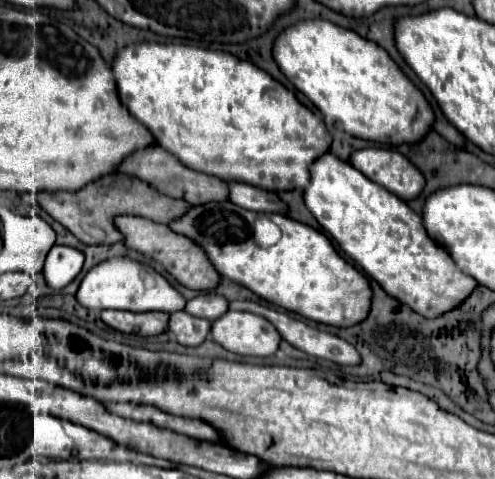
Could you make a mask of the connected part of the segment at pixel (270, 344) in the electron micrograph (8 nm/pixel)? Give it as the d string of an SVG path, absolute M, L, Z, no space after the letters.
M227 311L213 321L213 339L227 351L251 357L271 357L281 343L279 331L255 313Z

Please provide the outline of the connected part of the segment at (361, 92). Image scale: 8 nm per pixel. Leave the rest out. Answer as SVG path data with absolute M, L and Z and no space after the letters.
M301 21L275 39L273 57L285 77L337 129L385 145L421 141L435 123L425 95L411 83L391 55L373 41L329 21Z

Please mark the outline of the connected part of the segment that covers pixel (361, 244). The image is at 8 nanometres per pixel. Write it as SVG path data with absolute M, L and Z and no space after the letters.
M325 153L311 163L311 181L305 187L305 203L321 227L337 245L369 273L385 293L403 301L423 317L441 317L477 285L473 277L457 267L451 255L439 247L423 229L423 219L397 195L375 185L351 163Z

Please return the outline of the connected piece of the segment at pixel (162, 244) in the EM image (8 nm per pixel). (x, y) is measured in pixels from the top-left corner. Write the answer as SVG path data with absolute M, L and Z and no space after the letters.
M127 215L117 217L115 225L125 235L125 245L127 247L137 249L137 251L145 253L147 257L153 257L155 261L159 261L187 289L211 291L219 285L221 275L217 273L217 269L213 267L213 263L209 261L205 251L199 245L195 245L189 237L183 237L183 235L171 231L167 225L155 223L155 221L145 219L145 217L127 217Z

